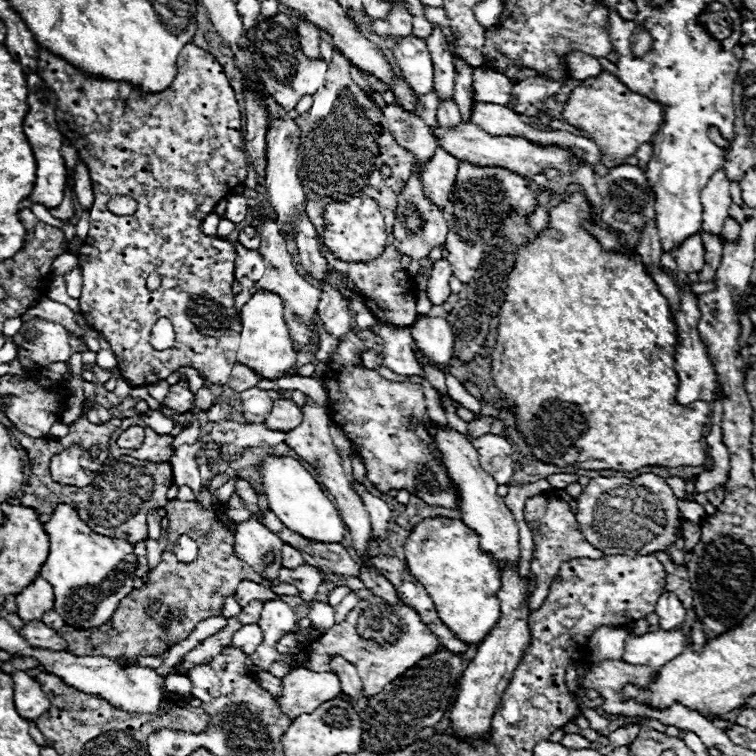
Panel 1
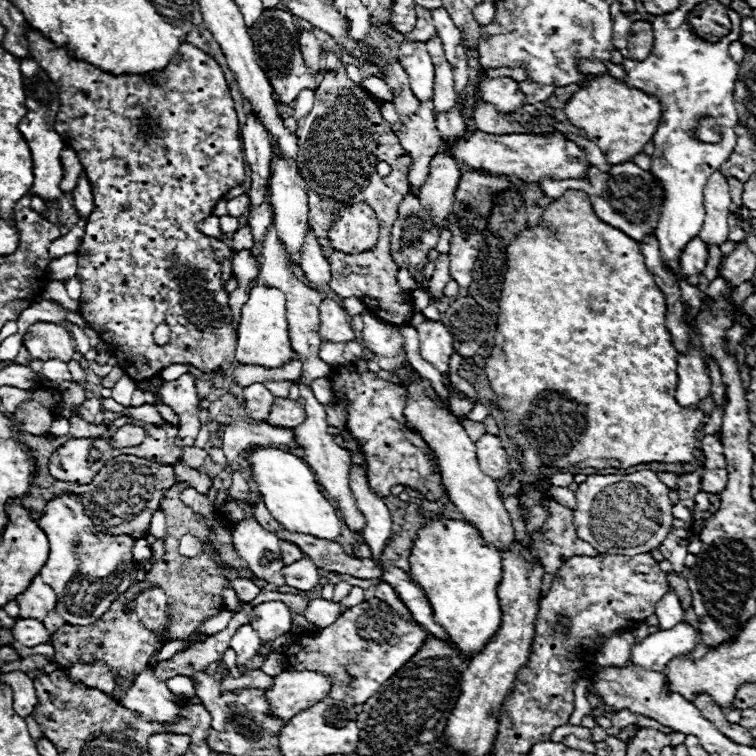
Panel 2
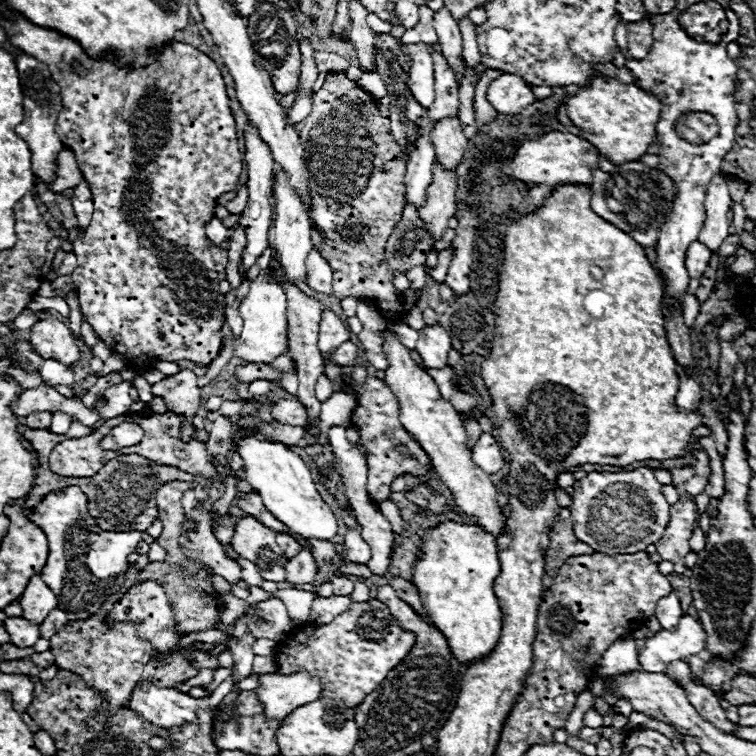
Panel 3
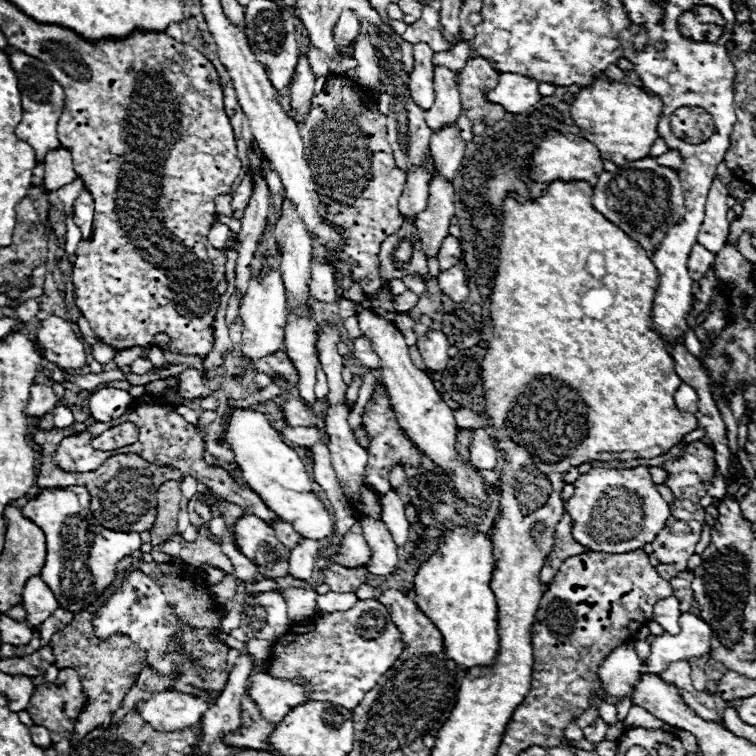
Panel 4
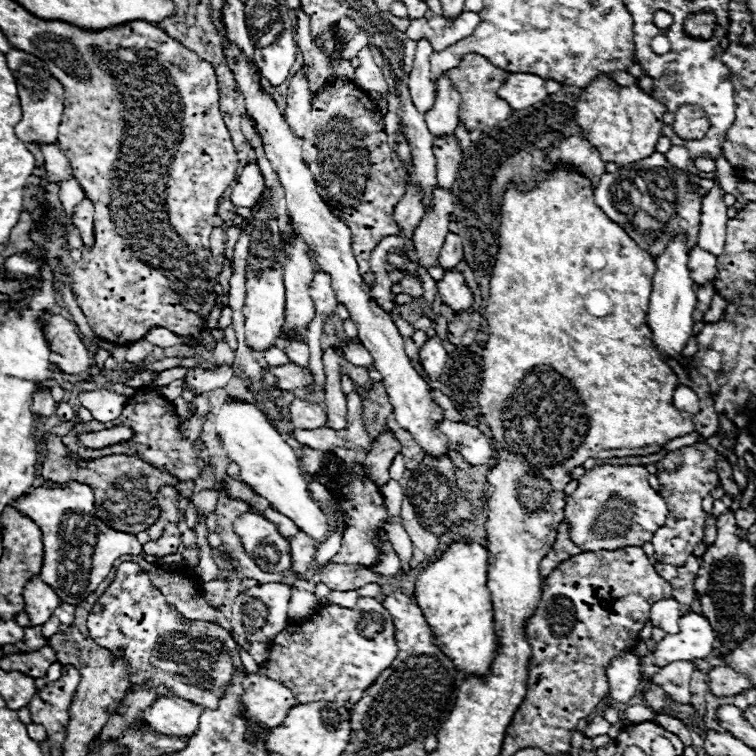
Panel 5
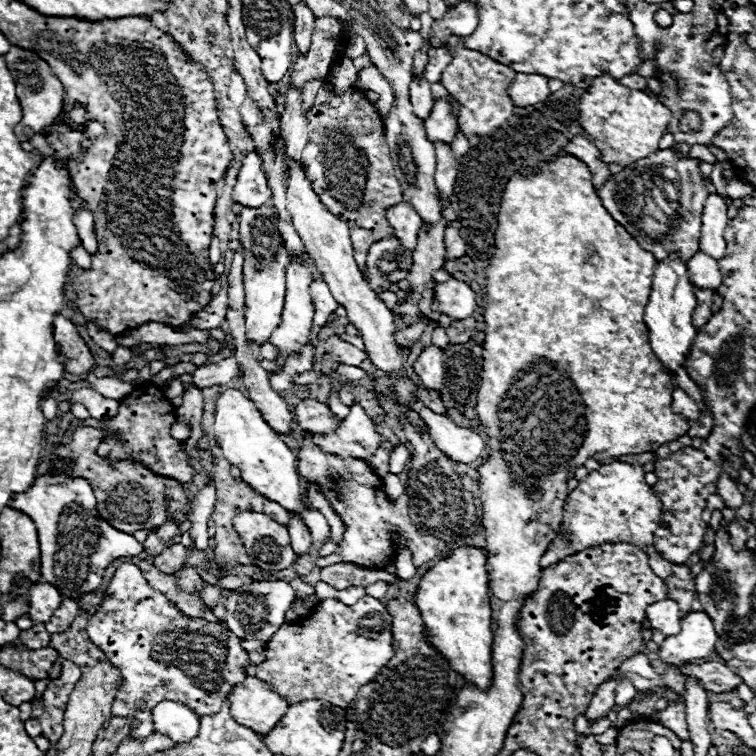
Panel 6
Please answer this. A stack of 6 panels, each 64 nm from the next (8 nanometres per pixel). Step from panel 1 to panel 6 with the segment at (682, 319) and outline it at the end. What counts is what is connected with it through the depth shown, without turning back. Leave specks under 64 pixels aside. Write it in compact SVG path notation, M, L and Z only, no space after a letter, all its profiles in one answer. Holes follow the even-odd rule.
M684 390L672 392L672 410L678 412L678 414L684 414L688 420L700 418L700 410L698 410L696 402Z

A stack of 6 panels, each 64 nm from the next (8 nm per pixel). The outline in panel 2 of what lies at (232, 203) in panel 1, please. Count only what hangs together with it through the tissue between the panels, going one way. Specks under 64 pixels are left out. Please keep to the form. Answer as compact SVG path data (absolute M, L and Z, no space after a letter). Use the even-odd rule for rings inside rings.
M244 192L244 194L240 194L240 196L232 198L232 200L228 200L226 206L228 206L228 214L238 218L238 216L246 214L246 210L248 210L248 206L250 206L250 198L248 198L248 194Z

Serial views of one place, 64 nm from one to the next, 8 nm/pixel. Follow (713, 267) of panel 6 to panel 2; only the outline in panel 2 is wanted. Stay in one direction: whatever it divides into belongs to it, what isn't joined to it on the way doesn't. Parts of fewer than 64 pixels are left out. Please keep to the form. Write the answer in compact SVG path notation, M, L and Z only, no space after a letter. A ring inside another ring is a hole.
M692 238L680 256L680 268L686 276L698 276L706 268L708 246L700 238Z

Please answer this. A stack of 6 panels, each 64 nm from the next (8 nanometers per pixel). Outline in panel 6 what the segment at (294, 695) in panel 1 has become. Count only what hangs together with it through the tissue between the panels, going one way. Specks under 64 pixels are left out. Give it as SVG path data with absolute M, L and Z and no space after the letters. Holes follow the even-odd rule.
M254 676L236 684L230 694L230 714L232 720L248 726L260 736L266 736L276 722L284 716L288 700L270 690L270 686Z

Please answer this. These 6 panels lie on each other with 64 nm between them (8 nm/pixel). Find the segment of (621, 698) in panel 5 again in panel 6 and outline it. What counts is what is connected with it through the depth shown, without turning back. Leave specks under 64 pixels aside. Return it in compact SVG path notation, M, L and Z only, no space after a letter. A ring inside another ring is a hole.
M622 680L618 686L616 686L616 696L614 696L614 702L616 706L628 706L636 696L636 688L630 680Z

